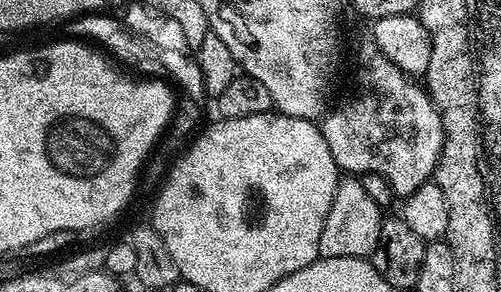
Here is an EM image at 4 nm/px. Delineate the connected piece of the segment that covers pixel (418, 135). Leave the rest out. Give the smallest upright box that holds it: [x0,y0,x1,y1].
[319,39,444,198]

